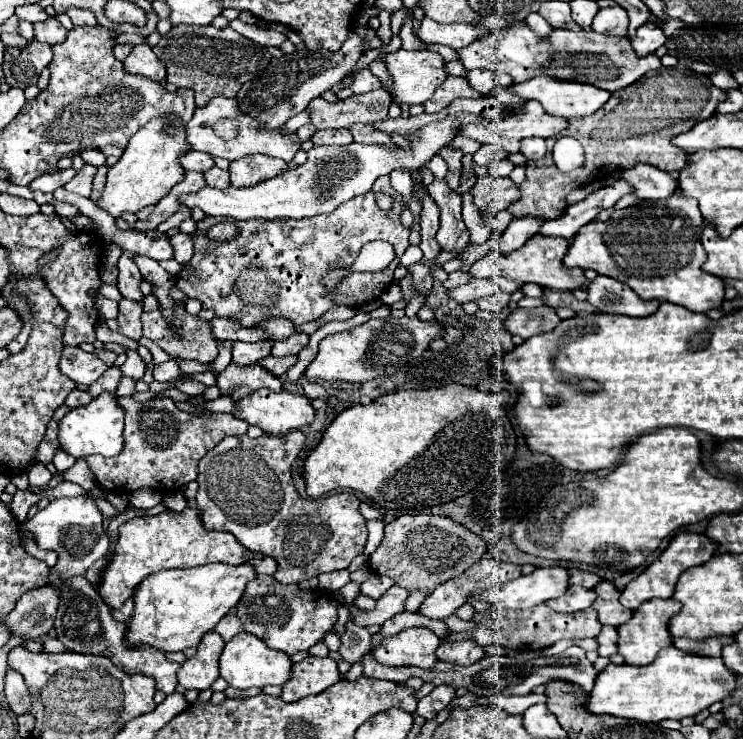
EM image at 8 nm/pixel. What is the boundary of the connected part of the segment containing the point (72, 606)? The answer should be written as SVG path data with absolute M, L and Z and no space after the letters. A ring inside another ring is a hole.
M56 571L56 573L48 575L48 583L60 595L60 607L58 607L58 615L56 615L56 621L54 621L54 629L58 633L58 639L66 645L66 651L106 655L106 657L112 659L112 663L116 667L120 667L126 673L144 673L144 675L154 677L157 690L164 691L166 695L175 692L180 665L168 661L164 651L158 649L158 647L126 645L128 623L118 623L112 617L110 607L102 601L102 597L98 597L98 591L92 587L92 583L86 577L76 575L76 577L70 577L70 579L64 581L60 577L60 573Z

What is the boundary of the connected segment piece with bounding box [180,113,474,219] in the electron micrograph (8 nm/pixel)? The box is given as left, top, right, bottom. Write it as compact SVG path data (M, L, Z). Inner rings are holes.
M446 117L440 123L426 125L420 129L410 141L410 151L398 149L388 151L382 145L366 145L366 143L350 143L350 145L322 145L308 151L308 161L294 169L286 169L282 175L262 181L262 185L246 187L246 189L212 189L204 187L194 195L184 195L180 201L186 207L200 207L208 215L224 215L232 219L302 219L302 217L316 217L320 213L332 213L340 203L348 201L350 197L362 195L370 191L372 183L380 175L388 175L398 167L406 169L420 169L426 161L430 161L438 149L450 143L456 131L466 125L466 121L474 121L474 117Z

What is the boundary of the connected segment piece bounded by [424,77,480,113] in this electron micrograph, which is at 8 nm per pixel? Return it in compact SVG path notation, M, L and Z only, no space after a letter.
M448 77L448 79L436 89L434 97L424 103L426 113L438 113L440 109L448 107L450 101L456 99L456 97L480 97L480 93L470 87L470 83L466 81L466 77Z

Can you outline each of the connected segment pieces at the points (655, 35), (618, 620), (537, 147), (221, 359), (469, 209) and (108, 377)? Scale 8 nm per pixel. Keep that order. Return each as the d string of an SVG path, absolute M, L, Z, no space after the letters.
M648 21L638 27L636 39L632 41L632 47L640 57L644 57L644 55L654 53L660 45L664 45L664 41L666 41L666 37L662 35L662 29L658 27L658 23Z
M600 581L592 591L596 593L596 601L592 603L592 607L598 611L598 619L602 621L602 625L618 627L632 617L632 611L626 611L620 605L620 593L610 581Z
M528 137L528 139L520 141L520 153L528 161L538 161L546 153L546 141L542 137Z
M226 340L219 346L220 352L217 358L211 363L214 374L221 373L231 362L232 341Z
M464 191L464 193L460 193L460 195L462 195L463 203L462 218L470 233L470 243L486 243L488 237L490 237L490 229L488 229L488 225L484 223L484 219L480 217L478 208L474 205L472 195L470 195L470 191Z
M114 365L114 367L110 367L98 381L94 381L88 389L90 389L92 397L98 397L98 395L104 393L104 391L116 391L120 379L122 379L122 371L120 371L120 367Z

